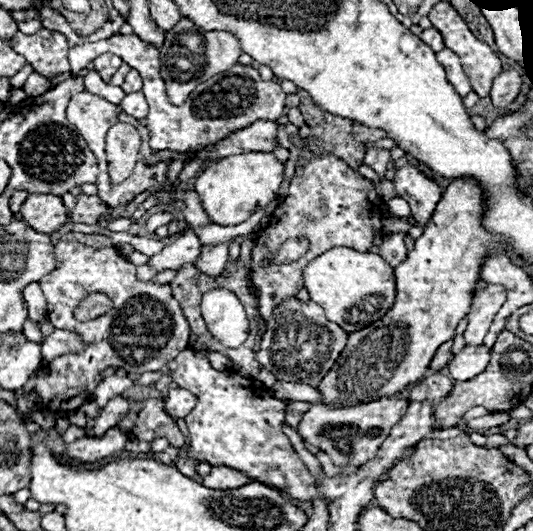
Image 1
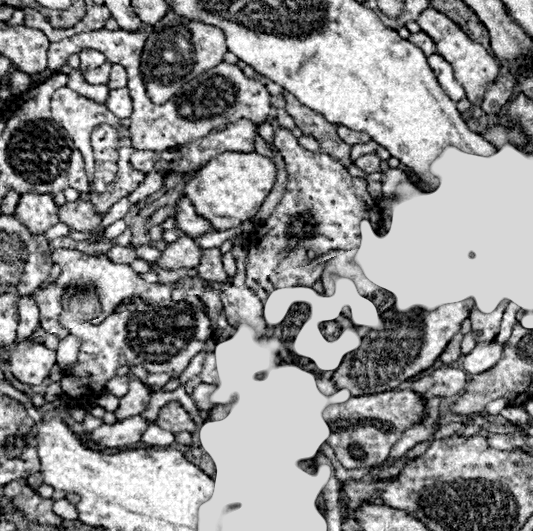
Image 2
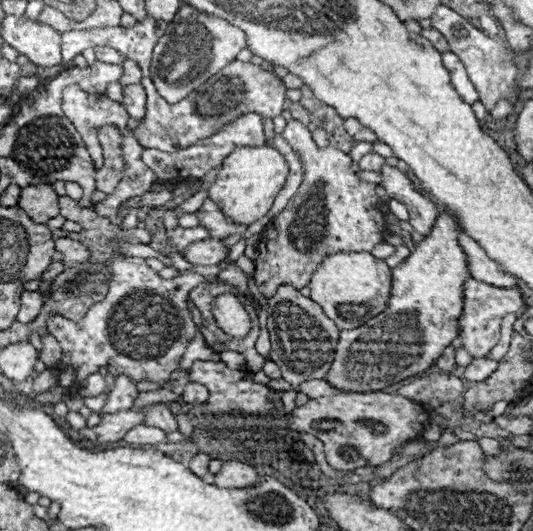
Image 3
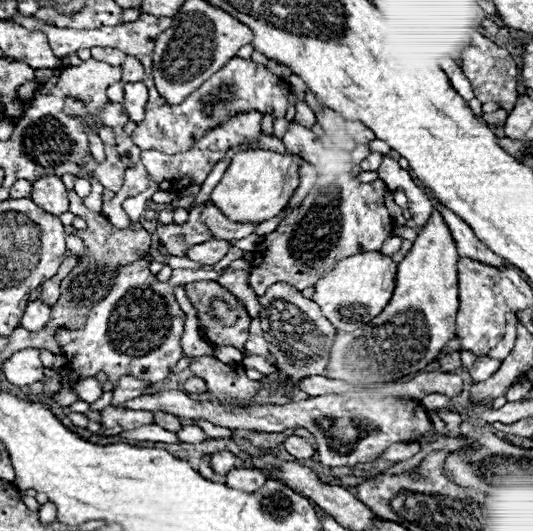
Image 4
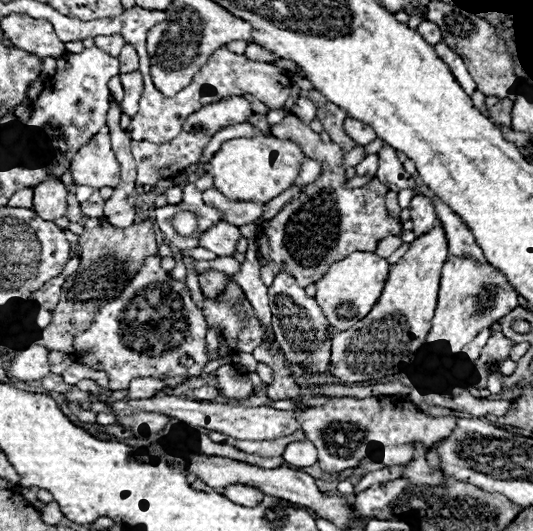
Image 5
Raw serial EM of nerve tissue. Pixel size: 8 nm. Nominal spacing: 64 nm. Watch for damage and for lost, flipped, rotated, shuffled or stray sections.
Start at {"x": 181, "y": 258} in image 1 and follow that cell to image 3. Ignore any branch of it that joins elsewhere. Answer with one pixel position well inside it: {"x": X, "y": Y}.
{"x": 212, "y": 252}

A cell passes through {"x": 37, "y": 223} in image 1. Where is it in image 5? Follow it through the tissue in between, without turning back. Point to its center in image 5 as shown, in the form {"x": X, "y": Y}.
{"x": 50, "y": 199}

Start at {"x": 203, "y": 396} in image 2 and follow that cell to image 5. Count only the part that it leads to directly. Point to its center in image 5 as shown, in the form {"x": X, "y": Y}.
{"x": 204, "y": 393}

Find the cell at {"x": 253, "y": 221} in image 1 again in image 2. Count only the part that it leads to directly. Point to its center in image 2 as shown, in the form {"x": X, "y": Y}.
{"x": 212, "y": 240}

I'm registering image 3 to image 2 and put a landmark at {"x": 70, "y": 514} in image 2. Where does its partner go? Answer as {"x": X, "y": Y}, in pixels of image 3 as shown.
{"x": 55, "y": 520}

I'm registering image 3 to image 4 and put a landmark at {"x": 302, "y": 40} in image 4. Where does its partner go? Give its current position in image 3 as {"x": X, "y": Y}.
{"x": 307, "y": 39}

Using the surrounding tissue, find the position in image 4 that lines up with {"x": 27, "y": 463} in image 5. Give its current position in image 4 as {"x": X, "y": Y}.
{"x": 23, "y": 465}

